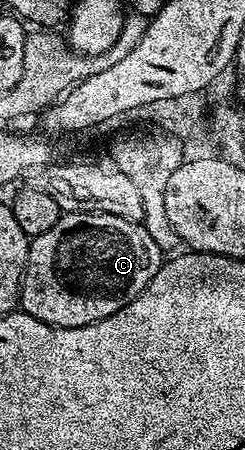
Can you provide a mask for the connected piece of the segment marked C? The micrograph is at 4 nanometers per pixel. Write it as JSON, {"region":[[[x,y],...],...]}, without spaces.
{"region":[[[67,213],[58,218],[52,231],[30,242],[26,270],[22,273],[21,312],[32,315],[56,329],[71,329],[108,319],[120,307],[132,303],[152,283],[156,271],[162,269],[164,250],[156,247],[156,239],[148,235],[146,226],[107,213]]]}

